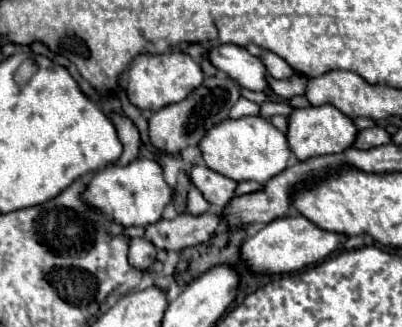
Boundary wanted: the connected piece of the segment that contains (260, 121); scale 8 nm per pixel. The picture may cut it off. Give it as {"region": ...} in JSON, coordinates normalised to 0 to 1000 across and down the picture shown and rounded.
{"region":[[[654,358],[560,364],[555,376],[520,394],[510,425],[495,437],[495,456],[520,517],[535,517],[540,529],[575,541],[580,554],[629,547],[629,554],[644,554],[649,566],[659,566],[674,541],[709,523],[724,474],[709,413],[689,401]]]}

